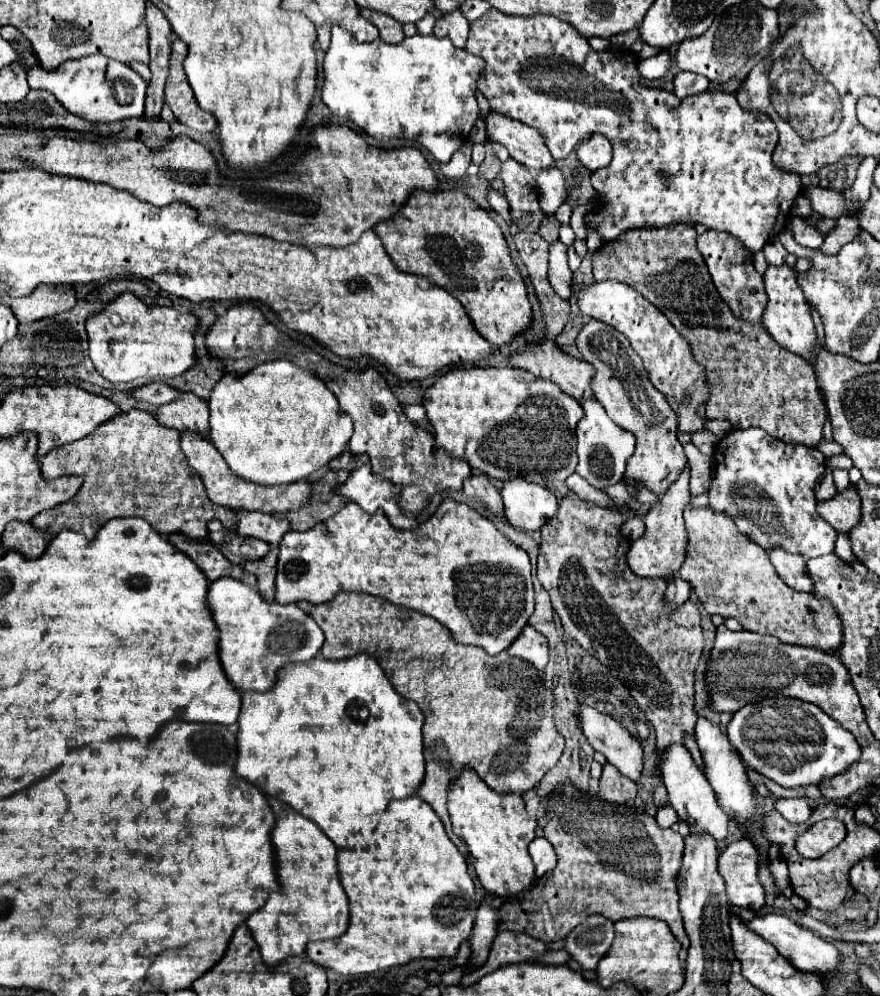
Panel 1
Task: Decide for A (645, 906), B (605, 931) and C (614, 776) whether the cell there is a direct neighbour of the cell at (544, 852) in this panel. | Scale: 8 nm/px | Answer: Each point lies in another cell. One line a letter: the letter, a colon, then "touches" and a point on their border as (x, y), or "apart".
A: touches (555, 853)
B: apart
C: apart

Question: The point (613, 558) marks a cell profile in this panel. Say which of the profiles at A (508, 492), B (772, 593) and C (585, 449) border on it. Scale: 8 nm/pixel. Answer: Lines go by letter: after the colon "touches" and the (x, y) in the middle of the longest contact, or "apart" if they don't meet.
A: touches (552, 517)
B: touches (698, 602)
C: touches (613, 484)

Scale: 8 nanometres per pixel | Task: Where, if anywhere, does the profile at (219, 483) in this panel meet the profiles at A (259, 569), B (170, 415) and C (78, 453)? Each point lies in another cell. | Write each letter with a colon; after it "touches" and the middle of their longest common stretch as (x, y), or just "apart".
A: apart
B: touches (195, 431)
C: touches (212, 500)

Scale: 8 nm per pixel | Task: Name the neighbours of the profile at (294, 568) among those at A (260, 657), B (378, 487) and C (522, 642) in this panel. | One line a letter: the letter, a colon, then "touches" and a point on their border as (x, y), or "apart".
A: touches (284, 604)
B: touches (384, 514)
C: touches (516, 637)

